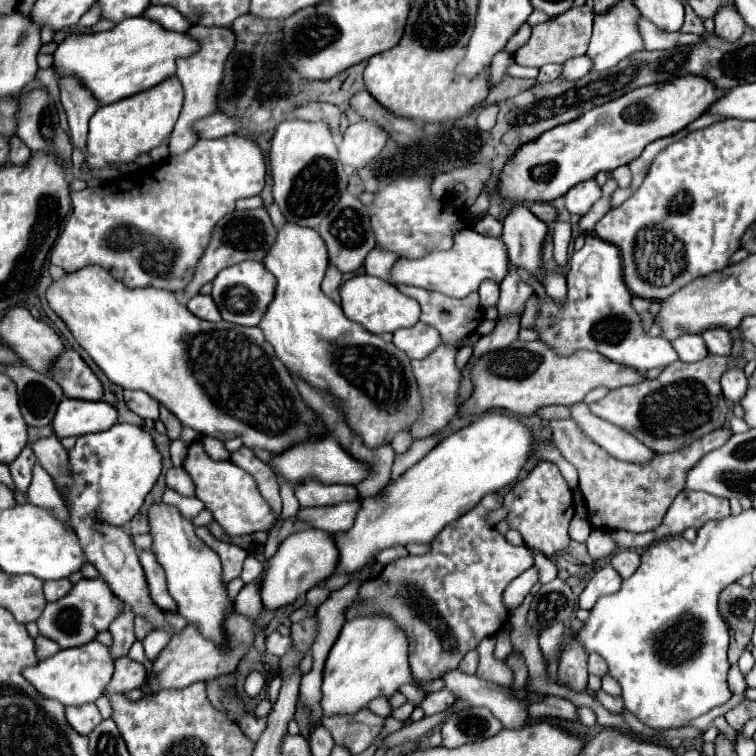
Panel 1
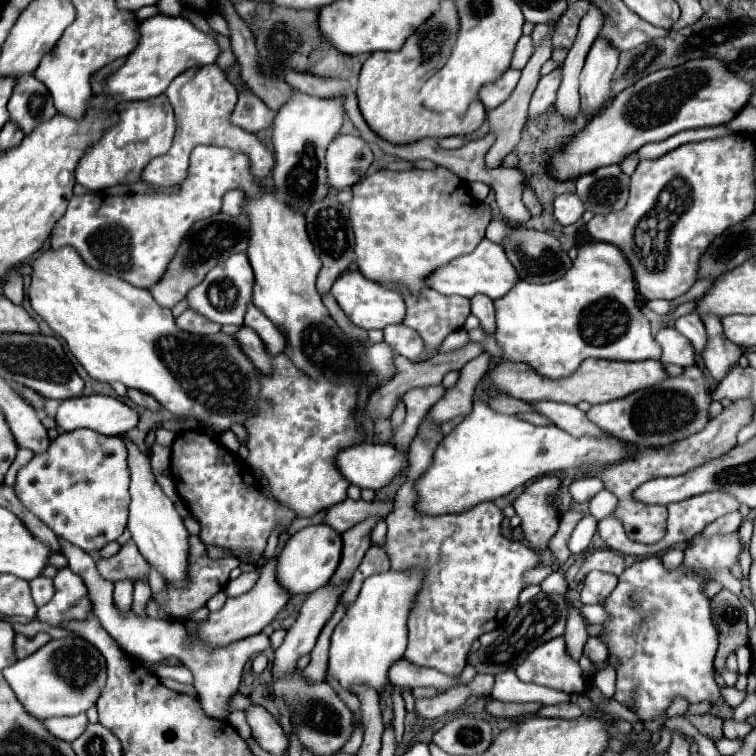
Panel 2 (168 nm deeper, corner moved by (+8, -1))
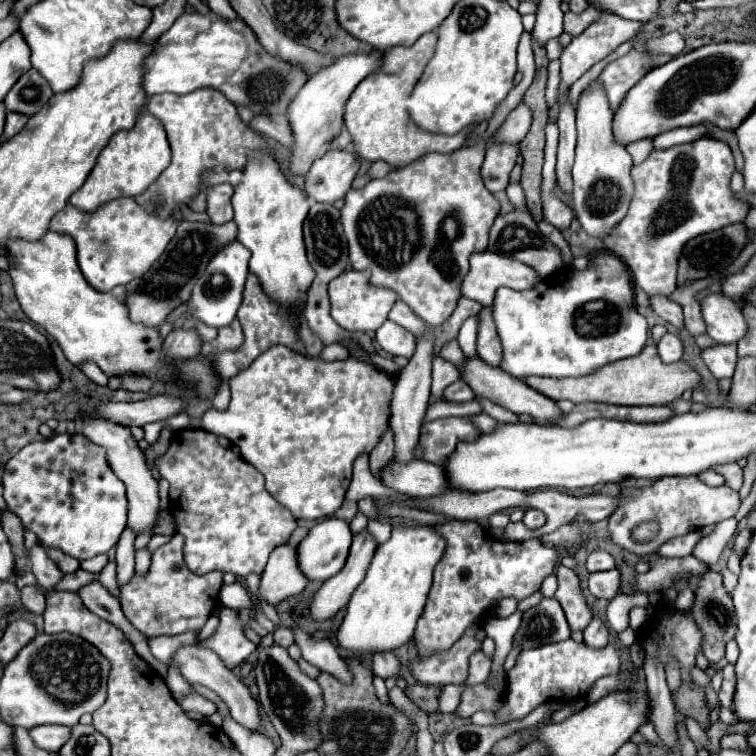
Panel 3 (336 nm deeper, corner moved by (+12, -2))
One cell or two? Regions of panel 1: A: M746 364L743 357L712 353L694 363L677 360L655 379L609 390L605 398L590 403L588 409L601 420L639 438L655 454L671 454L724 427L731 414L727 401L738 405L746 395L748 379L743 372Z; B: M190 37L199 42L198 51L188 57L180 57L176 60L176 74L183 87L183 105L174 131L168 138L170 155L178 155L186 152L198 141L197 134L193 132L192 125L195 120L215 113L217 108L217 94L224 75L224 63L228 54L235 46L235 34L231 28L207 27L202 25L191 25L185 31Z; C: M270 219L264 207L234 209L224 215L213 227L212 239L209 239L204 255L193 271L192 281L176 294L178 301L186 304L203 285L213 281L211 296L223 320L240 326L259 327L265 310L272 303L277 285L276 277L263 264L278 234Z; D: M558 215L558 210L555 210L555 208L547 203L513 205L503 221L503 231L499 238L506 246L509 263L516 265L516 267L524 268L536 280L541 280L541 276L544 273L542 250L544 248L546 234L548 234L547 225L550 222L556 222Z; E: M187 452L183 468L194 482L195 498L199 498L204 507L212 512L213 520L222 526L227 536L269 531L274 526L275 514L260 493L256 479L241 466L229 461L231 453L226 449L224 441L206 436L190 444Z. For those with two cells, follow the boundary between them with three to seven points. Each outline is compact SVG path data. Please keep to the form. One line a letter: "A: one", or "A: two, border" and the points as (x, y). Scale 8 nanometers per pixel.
A: two, border (742, 369), (738, 366), (731, 366), (721, 376), (721, 394), (727, 400)
B: one
C: two, border (262, 261), (243, 260), (228, 265), (213, 280)
D: two, border (529, 205), (528, 208), (546, 225)
E: two, border (201, 439), (203, 449), (213, 459), (228, 461)

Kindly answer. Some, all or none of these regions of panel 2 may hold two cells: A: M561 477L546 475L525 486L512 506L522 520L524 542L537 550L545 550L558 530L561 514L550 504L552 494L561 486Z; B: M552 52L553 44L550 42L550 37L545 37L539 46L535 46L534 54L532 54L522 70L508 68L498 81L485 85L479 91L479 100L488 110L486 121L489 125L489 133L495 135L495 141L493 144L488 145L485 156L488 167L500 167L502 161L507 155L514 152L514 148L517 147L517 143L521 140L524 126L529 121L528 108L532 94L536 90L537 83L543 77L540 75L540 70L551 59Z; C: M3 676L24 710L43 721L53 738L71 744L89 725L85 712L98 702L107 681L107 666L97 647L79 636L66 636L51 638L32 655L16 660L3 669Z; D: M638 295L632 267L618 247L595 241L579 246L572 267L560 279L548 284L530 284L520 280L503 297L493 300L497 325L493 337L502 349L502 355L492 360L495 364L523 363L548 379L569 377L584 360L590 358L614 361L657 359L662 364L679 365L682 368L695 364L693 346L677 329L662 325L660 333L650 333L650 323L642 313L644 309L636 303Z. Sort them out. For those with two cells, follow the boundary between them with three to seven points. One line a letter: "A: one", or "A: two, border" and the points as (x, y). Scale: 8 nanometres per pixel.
A: one
B: two, border (521, 70), (513, 91), (503, 101), (488, 111)
C: two, border (84, 713), (79, 712), (69, 716), (52, 716), (43, 721)
D: two, border (654, 333), (654, 339), (661, 350), (660, 359)

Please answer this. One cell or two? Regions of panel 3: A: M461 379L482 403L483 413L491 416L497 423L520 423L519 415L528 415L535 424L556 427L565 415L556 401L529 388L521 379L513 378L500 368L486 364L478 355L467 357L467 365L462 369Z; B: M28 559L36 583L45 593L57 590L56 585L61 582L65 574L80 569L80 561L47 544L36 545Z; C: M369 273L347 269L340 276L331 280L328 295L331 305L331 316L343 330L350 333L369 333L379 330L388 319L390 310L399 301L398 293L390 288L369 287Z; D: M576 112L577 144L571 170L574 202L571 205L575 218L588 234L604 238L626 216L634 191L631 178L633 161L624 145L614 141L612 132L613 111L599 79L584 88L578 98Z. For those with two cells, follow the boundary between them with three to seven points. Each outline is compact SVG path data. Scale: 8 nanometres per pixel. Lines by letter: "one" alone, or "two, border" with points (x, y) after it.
A: two, border (477, 397), (489, 399), (493, 403), (497, 403), (518, 415)
B: two, border (41, 544), (41, 548), (64, 574)
C: one
D: one

